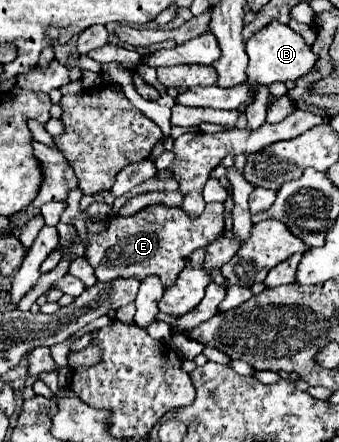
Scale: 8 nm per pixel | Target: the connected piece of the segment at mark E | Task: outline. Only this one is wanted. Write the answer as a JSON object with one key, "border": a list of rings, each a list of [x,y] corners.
{"border":[[[214,202],[206,204],[206,210],[200,218],[188,218],[180,208],[168,206],[150,206],[132,214],[128,218],[114,216],[108,222],[108,228],[100,234],[88,234],[88,244],[82,244],[80,234],[74,236],[70,246],[58,244],[58,252],[62,256],[70,256],[76,260],[84,256],[94,268],[94,276],[98,282],[110,282],[114,278],[146,278],[158,276],[162,284],[168,288],[174,284],[178,272],[186,266],[190,254],[198,248],[212,244],[224,230],[224,204]]]}

